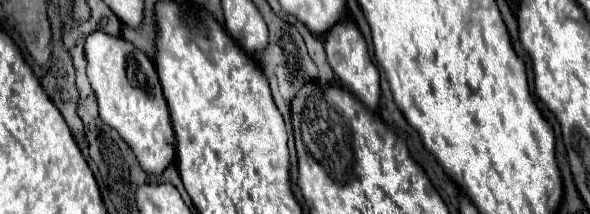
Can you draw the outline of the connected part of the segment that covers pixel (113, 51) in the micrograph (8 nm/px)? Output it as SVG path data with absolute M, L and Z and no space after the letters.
M104 31L90 33L84 49L88 59L88 79L98 99L100 119L118 131L132 147L146 173L160 175L176 157L176 137L154 61L130 41Z

